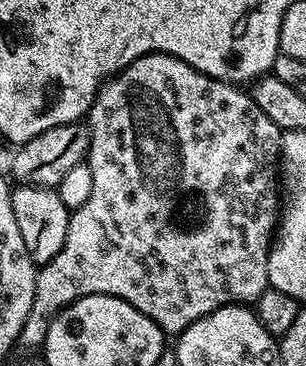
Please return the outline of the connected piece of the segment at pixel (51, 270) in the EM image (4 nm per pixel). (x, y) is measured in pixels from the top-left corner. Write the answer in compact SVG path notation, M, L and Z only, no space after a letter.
M149 53L145 57L135 59L135 63L131 63L120 73L114 73L97 92L97 98L94 99L92 107L89 108L87 114L87 124L89 126L89 155L87 163L91 167L91 199L87 199L87 203L83 203L83 207L72 210L69 214L69 226L67 227L67 239L63 243L63 251L59 251L59 255L55 255L55 259L51 259L46 265L40 266L37 270L37 286L35 287L35 299L31 303L31 311L27 315L27 323L23 323L23 331L19 338L20 348L40 350L45 343L45 336L49 330L49 324L53 322L54 317L66 309L73 301L78 301L81 297L87 295L111 295L123 299L127 303L131 303L131 307L135 307L139 311L143 311L143 315L147 315L147 319L151 319L161 330L167 335L176 335L183 332L187 327L191 327L191 323L195 323L199 319L203 319L203 315L211 315L211 311L215 311L224 305L249 305L256 303L261 298L263 291L270 288L269 272L267 271L267 263L269 262L269 246L273 244L274 233L279 224L279 158L281 155L281 134L282 130L278 129L275 123L271 123L271 119L267 119L267 115L263 115L263 111L259 111L259 107L253 102L252 96L248 92L245 93L244 88L238 87L236 84L228 81L220 81L214 77L208 77L206 73L201 73L195 67L191 67L186 61L180 61L177 57L172 57L169 53Z

